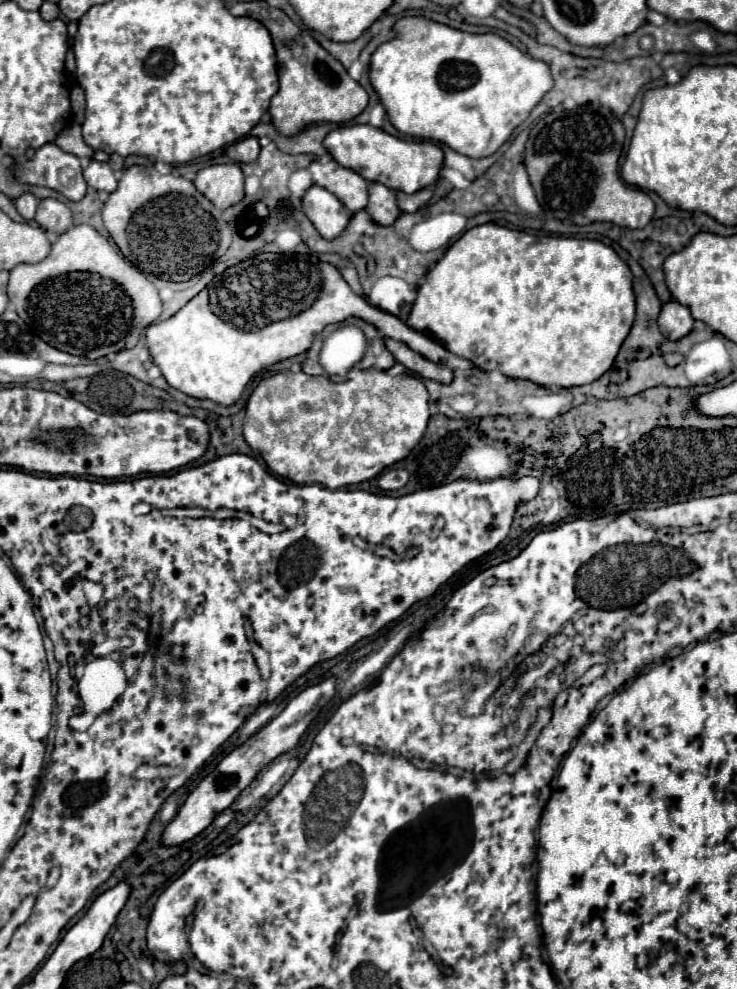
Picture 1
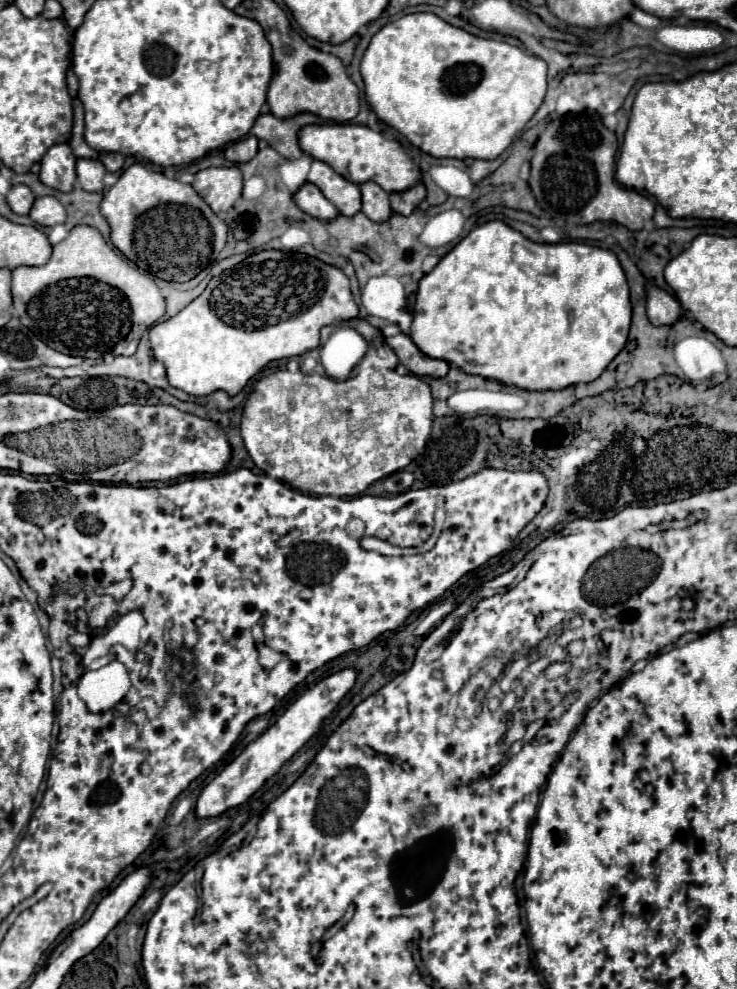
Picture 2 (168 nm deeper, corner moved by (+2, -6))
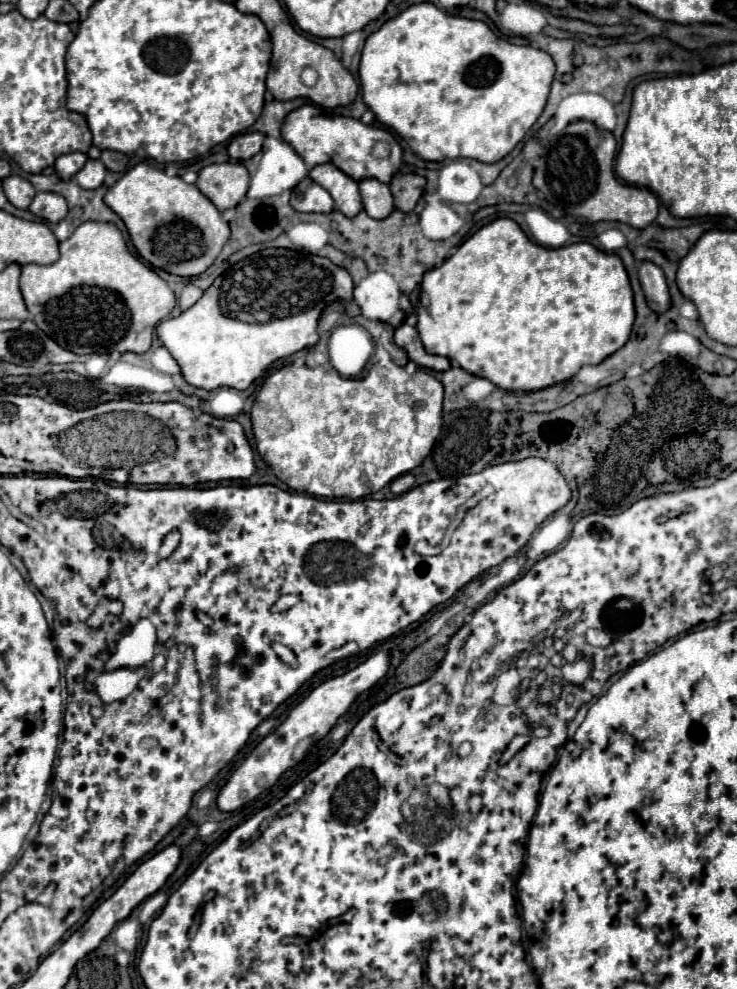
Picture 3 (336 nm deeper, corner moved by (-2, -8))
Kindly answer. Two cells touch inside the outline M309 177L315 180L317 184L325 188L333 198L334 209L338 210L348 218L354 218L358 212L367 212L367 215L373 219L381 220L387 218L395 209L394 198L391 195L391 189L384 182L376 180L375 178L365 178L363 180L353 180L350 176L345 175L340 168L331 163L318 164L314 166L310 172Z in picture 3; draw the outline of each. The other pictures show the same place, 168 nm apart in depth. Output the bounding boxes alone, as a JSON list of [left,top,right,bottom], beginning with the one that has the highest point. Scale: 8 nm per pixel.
[[308,163,363,218],[358,178,394,220]]

